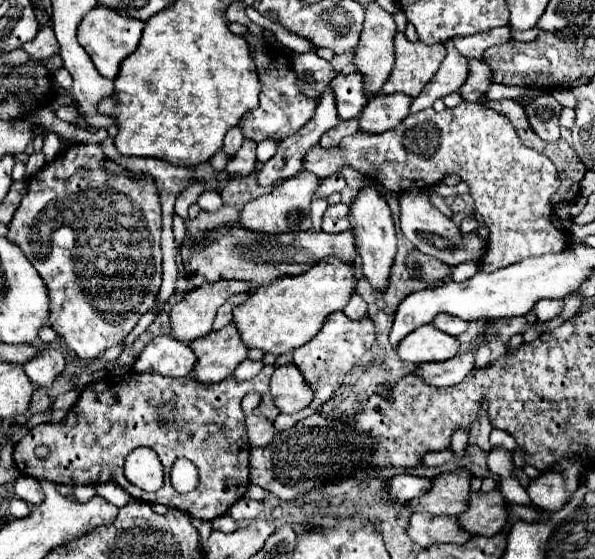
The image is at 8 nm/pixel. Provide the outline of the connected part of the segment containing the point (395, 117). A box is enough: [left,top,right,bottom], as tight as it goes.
[359,93,411,133]

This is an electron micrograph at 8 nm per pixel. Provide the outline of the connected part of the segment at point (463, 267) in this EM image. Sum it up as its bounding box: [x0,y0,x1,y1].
[451,261,479,281]

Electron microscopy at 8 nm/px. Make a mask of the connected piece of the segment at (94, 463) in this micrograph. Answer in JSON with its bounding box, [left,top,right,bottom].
[13,365,275,521]

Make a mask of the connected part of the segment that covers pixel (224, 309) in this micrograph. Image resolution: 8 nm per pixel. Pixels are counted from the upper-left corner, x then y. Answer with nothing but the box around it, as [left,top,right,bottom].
[213,291,249,329]

